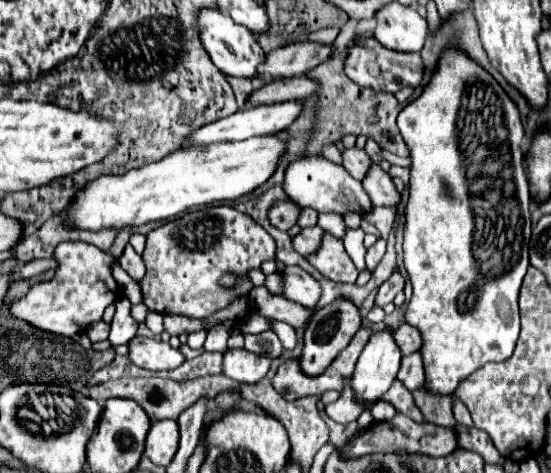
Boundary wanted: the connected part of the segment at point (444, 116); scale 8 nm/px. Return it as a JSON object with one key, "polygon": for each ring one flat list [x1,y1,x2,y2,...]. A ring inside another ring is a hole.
{"polygon":[[460,49,444,51,438,69,422,95,408,103,398,115,398,129,412,159,402,247,414,295,406,305,404,319,422,335,420,355,426,373,424,389,432,395,452,395,460,381,468,379,476,369,486,363,506,361,512,355,520,333,518,291,530,265,530,229,476,229,476,225,472,225,472,205,468,205,464,165,468,165,468,161,500,161,500,165,508,165,508,169,512,169,512,185,516,185,516,197,520,197,520,209,530,213,528,181,522,169,524,129,516,105,502,87]]}

